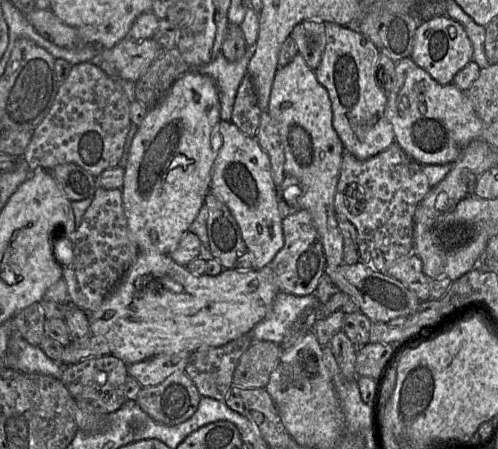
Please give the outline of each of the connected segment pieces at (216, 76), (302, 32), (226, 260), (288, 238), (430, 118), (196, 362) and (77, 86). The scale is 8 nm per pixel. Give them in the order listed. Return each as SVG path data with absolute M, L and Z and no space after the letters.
M248 46L240 60L230 62L221 52L211 63L190 69L214 80L220 101L220 118L223 121L231 121L239 86L247 74L248 64L254 53L255 46Z
M305 20L297 24L290 37L295 41L298 54L315 70L322 59L327 43L326 23L318 20Z
M210 192L205 206L210 253L224 269L234 268L238 257L247 251L240 228L227 206Z
M301 209L282 220L284 246L269 264L279 292L295 296L315 293L327 264L324 248L310 214Z
M411 57L403 58L396 63L395 78L387 97L385 116L393 127L395 142L421 165L453 164L472 140L482 136L482 122L466 92L453 83L439 84L425 70L417 66Z
M246 334L220 347L201 347L189 355L185 373L201 397L225 401L239 360L253 341L252 335Z
M80 63L72 66L68 78L60 84L52 107L34 129L22 158L30 170L74 163L98 177L119 165L130 125L130 101L119 84L98 65Z

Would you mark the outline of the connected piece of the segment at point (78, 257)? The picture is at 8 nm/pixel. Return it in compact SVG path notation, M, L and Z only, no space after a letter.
M96 188L96 191L92 197L92 203L84 213L81 224L75 230L75 244L73 248L74 248L73 258L68 265L64 264L64 270L63 270L63 279L67 285L68 300L72 305L79 307L84 312L92 313L96 311L102 305L104 300L114 291L114 289L117 287L123 276L126 274L131 265L134 263L139 252L136 243L133 241L130 232L128 231L127 220L125 217L123 202L122 202L121 189L105 190L102 188Z

